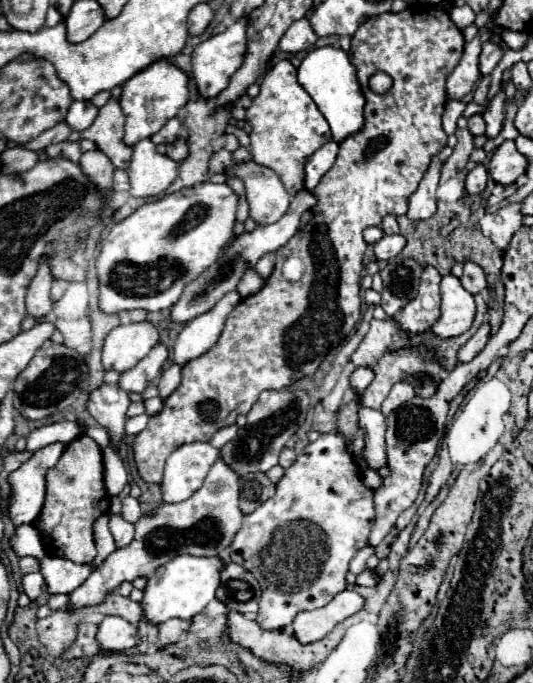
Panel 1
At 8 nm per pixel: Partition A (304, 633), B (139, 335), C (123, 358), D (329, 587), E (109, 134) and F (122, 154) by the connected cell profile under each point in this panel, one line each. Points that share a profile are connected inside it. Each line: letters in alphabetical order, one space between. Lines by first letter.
A
B C
D
E F

